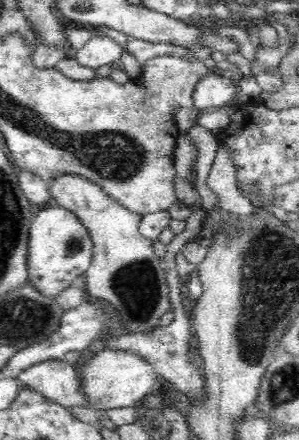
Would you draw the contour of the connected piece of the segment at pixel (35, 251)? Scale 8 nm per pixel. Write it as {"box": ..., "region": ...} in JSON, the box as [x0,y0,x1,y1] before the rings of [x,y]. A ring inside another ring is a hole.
{"box":[27,204,93,298],"region":[[[51,204],[34,214],[27,249],[27,272],[28,282],[41,296],[58,298],[75,279],[87,272],[92,256],[93,241],[75,213]]]}

